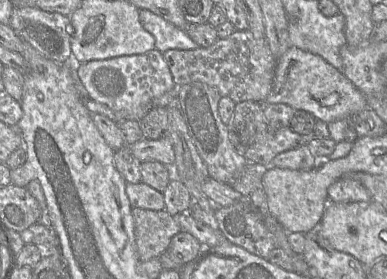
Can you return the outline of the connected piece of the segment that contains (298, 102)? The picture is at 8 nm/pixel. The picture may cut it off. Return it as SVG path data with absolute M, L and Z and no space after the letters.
M291 46L277 59L273 88L265 103L287 104L295 111L309 112L325 123L347 119L352 114L369 109L366 96L343 72L334 68L320 56L295 46Z

